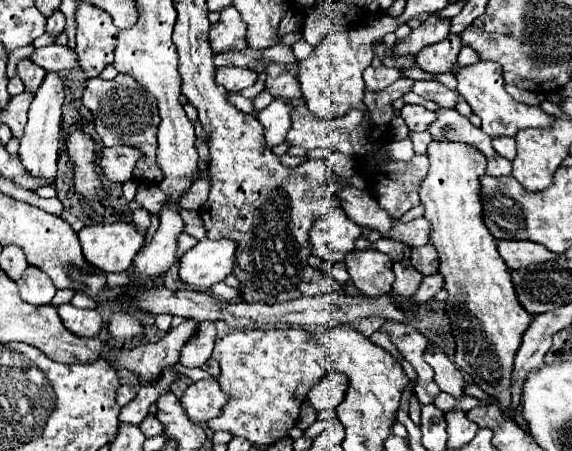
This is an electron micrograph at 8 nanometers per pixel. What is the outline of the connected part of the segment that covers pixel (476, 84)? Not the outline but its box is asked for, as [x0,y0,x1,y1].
[456,61,554,137]

